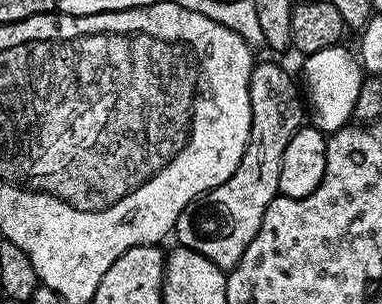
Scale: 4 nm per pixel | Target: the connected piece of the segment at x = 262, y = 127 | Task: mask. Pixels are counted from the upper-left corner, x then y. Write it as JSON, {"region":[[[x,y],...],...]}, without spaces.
{"region":[[[260,60],[252,69],[249,103],[251,130],[237,171],[233,171],[225,183],[189,203],[185,211],[181,211],[173,230],[182,248],[205,255],[205,259],[224,271],[234,269],[241,255],[245,255],[245,247],[253,243],[253,235],[257,235],[269,203],[279,193],[281,155],[285,155],[289,139],[293,139],[305,121],[305,101],[300,86],[298,89],[294,79],[275,61]]]}

